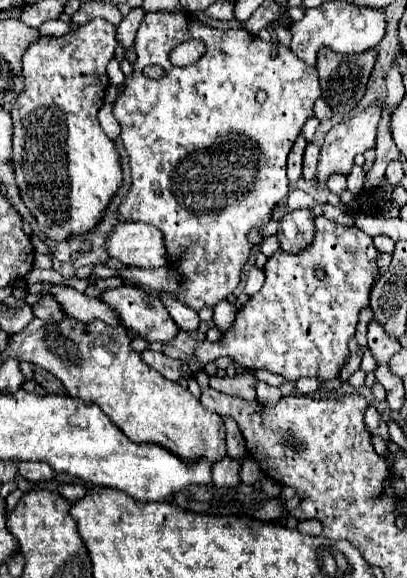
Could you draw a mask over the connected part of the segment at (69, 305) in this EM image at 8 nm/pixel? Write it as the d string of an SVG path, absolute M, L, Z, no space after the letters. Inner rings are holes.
M31 284L29 286L29 292L43 292L43 290L53 292L57 302L61 304L61 310L73 320L81 320L83 324L89 324L89 320L103 320L109 326L121 324L115 310L103 300L87 298L69 286L55 286L55 284Z

